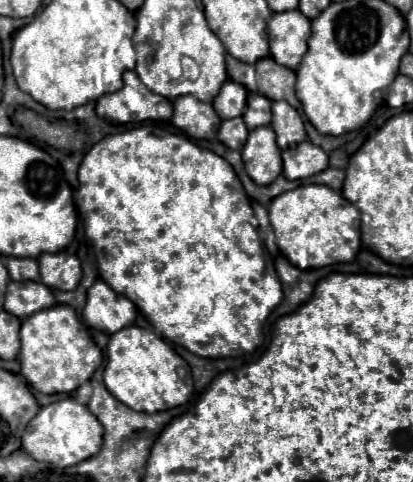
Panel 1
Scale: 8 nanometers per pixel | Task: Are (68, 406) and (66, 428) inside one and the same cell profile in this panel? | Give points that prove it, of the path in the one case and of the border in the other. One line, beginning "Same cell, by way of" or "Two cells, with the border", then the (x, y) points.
Same cell, by way of (63, 422)

